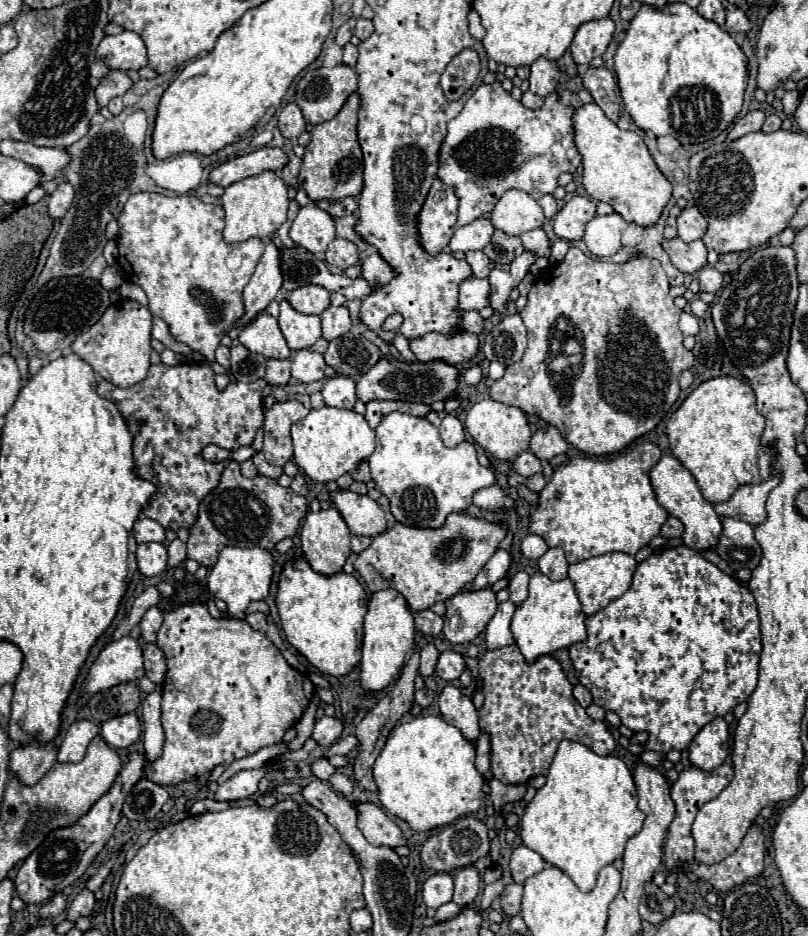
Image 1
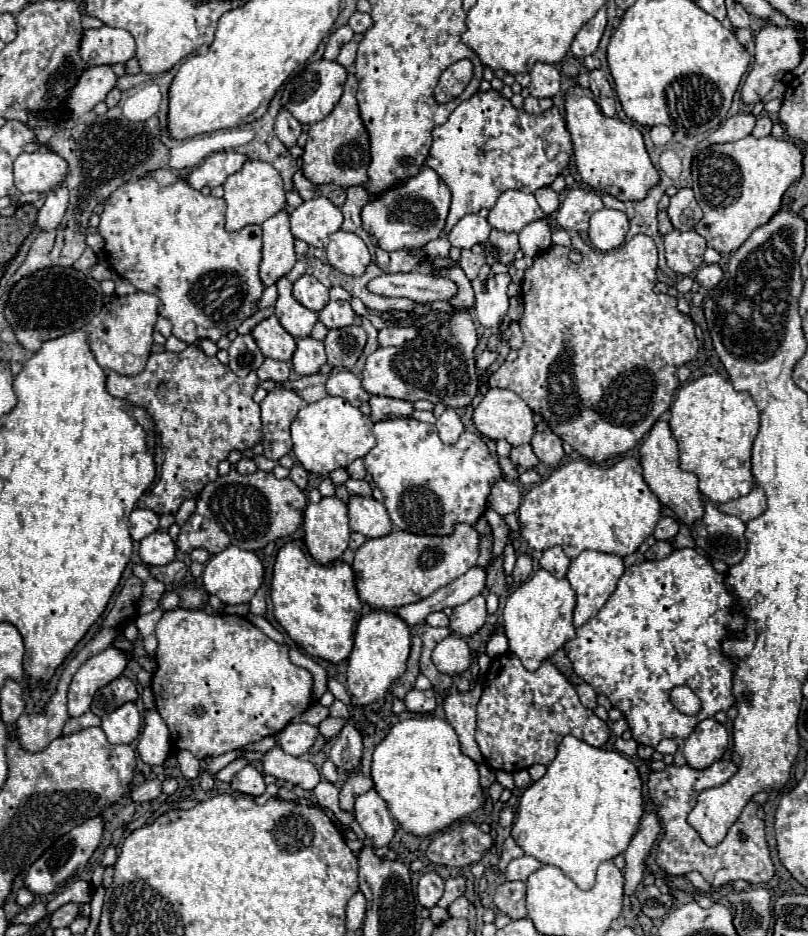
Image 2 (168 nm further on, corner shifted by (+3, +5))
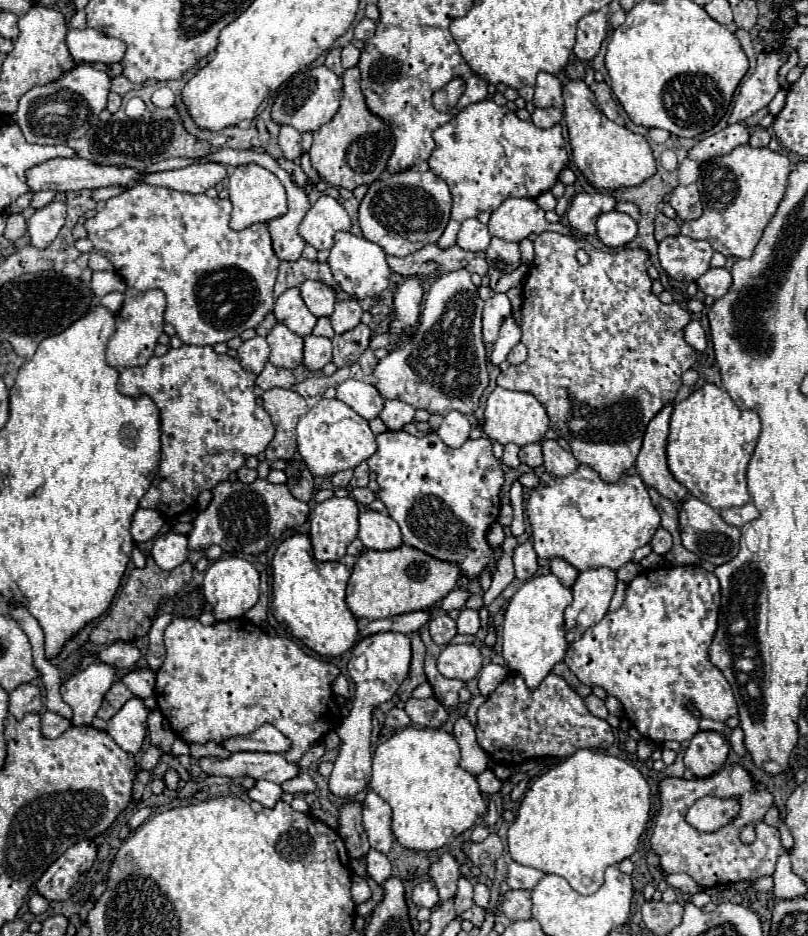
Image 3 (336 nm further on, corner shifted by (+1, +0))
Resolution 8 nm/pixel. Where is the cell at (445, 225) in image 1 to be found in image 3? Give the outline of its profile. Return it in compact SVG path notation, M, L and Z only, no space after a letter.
M407 169L403 173L383 175L371 183L359 207L359 225L363 237L381 245L387 255L405 257L421 249L421 245L435 243L441 237L451 211L447 203L451 203L451 193L441 177L437 177L431 169Z

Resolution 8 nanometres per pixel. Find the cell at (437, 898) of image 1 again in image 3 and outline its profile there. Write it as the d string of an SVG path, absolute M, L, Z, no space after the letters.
M423 881L413 889L413 903L417 907L435 907L439 903L439 893L433 881Z

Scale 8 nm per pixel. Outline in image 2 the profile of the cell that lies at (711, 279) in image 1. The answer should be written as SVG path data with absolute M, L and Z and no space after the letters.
M703 264L695 272L695 280L705 288L715 288L721 278L723 278L723 270L719 268L719 264Z

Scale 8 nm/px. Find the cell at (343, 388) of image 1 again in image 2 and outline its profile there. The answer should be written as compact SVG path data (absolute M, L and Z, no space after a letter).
M335 372L327 380L327 394L329 396L341 396L353 406L361 406L371 398L369 392L363 390L361 378L355 376L353 372Z

